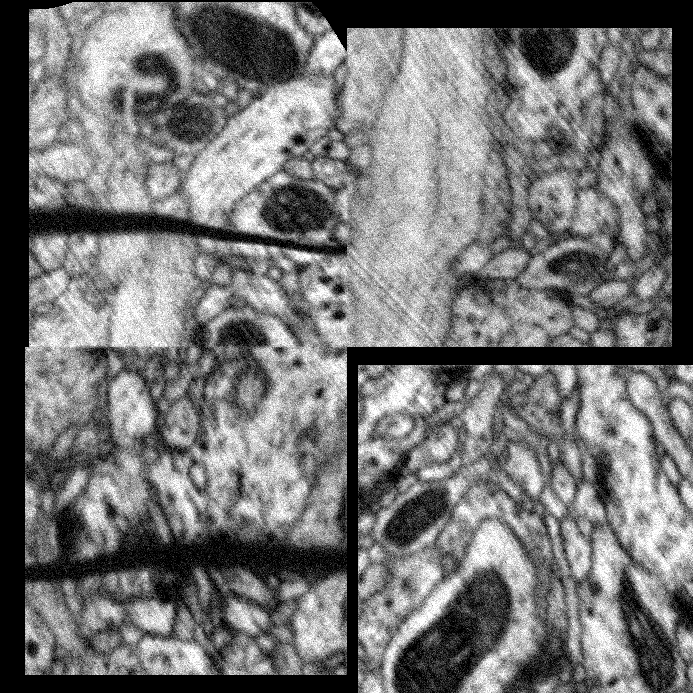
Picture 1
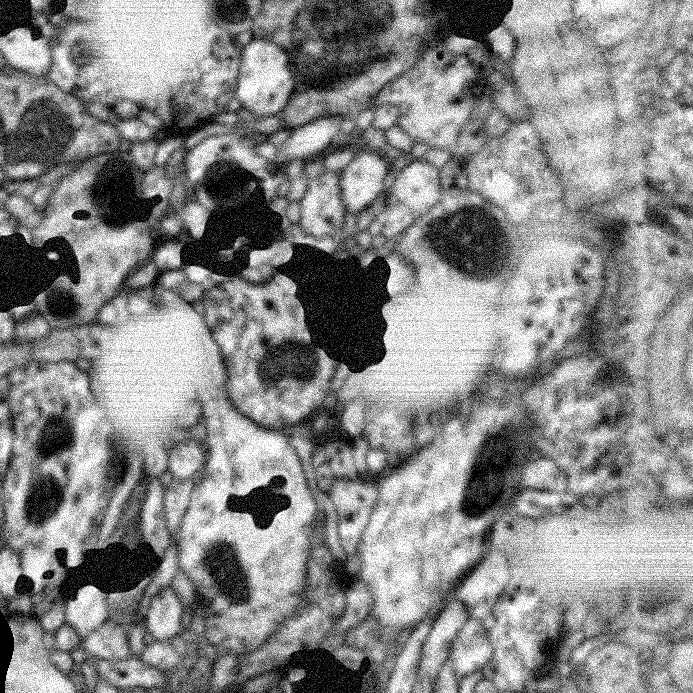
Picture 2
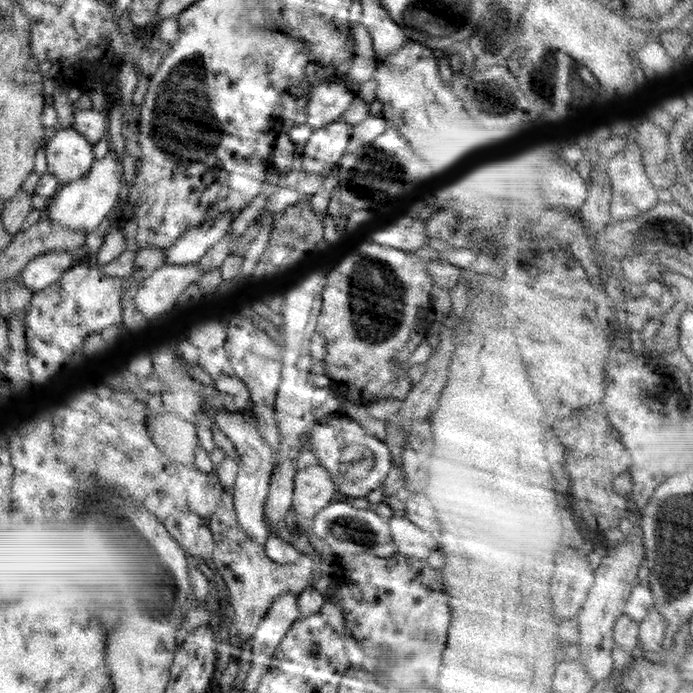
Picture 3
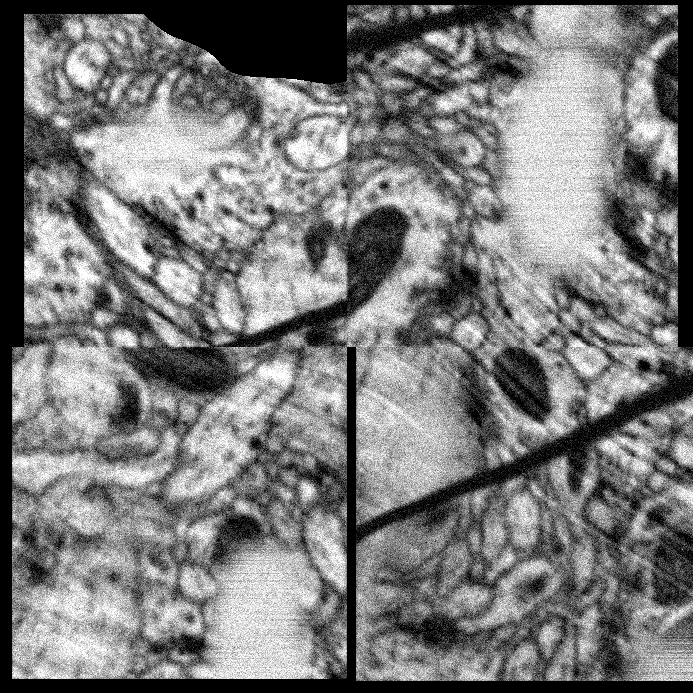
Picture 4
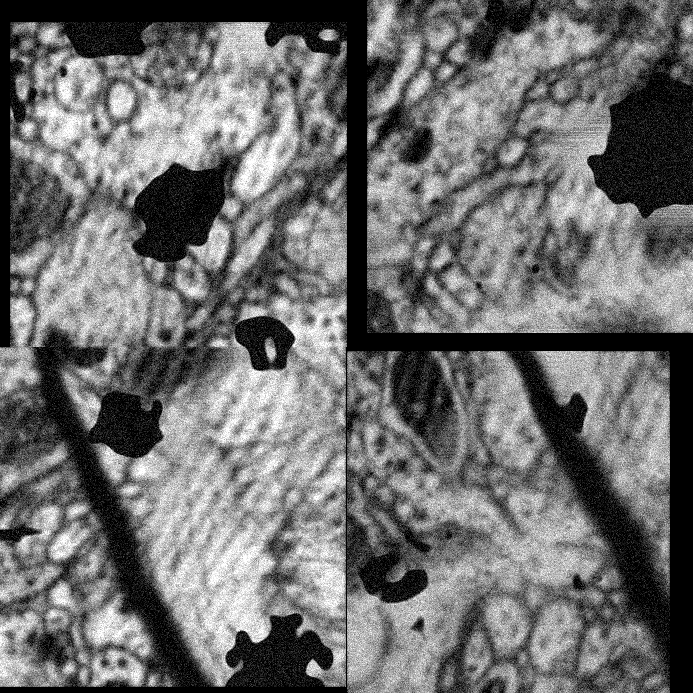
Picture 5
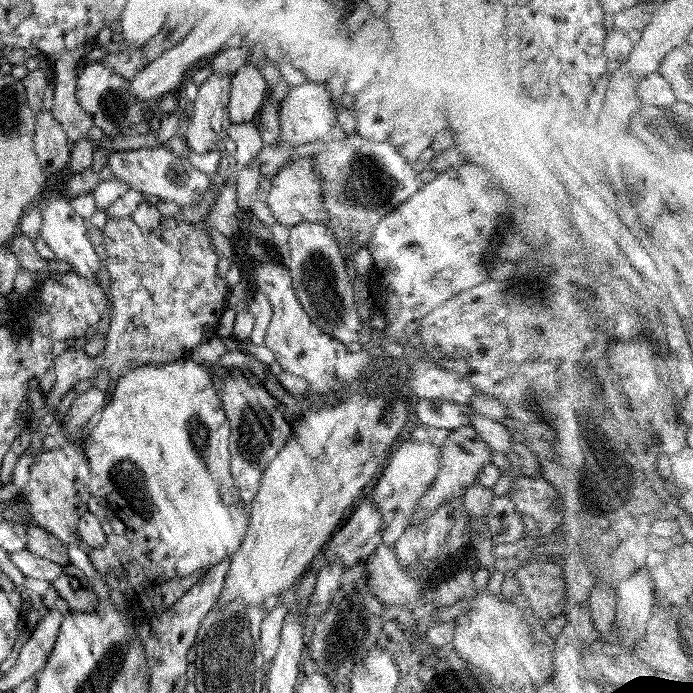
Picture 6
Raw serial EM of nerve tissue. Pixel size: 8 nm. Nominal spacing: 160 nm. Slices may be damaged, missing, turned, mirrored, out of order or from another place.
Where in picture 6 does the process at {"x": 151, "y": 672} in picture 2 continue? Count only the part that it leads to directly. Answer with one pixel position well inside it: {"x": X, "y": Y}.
{"x": 31, "y": 565}

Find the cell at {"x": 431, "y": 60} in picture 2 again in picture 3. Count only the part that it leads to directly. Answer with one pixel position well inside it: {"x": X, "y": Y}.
{"x": 388, "y": 177}

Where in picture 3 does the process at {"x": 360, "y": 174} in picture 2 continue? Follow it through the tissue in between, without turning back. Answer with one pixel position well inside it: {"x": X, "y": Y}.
{"x": 325, "y": 149}

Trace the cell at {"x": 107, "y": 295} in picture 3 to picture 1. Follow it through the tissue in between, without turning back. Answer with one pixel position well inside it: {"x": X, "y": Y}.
{"x": 648, "y": 517}

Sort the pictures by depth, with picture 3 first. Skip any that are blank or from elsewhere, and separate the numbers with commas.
3, 1, 4, 5, 6, 2

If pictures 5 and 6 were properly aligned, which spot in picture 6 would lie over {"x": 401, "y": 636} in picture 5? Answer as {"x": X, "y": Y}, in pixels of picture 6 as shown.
{"x": 273, "y": 531}

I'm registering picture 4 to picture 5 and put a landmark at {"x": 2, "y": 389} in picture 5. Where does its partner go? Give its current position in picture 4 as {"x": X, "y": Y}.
{"x": 47, "y": 70}

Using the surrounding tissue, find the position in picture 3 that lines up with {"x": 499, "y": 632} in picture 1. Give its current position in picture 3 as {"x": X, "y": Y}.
{"x": 93, "y": 523}

